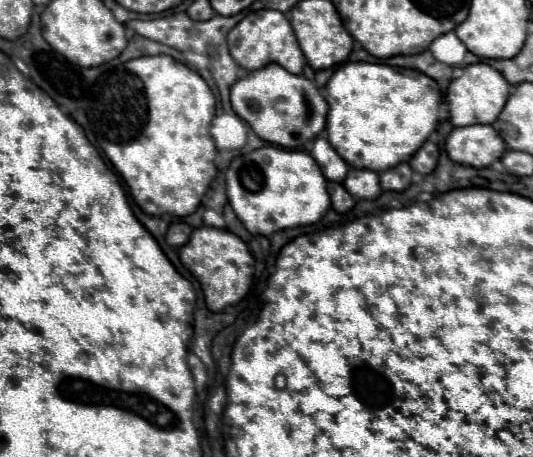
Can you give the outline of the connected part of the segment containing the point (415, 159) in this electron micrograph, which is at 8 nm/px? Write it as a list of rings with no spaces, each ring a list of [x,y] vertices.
[[[430,139],[412,155],[410,159],[410,165],[414,171],[426,175],[426,173],[432,173],[434,167],[436,167],[436,161],[438,161],[438,147],[436,143],[432,143]]]

